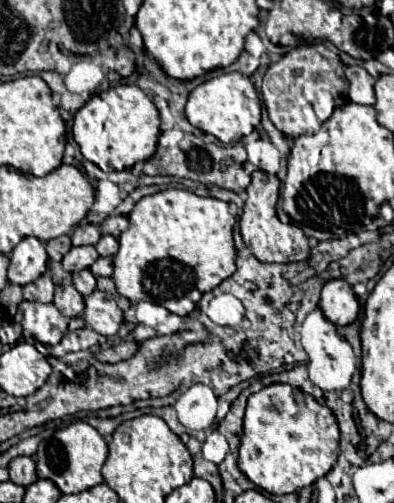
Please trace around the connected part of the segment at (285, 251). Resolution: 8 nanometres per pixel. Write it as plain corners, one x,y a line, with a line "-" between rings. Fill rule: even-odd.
261,170
251,174
251,182
246,188
247,198
243,216
239,218
239,228
243,242
251,250
251,254
259,262
299,262
309,256
309,244
302,228
297,224
283,224
275,214
275,206
279,200
279,178
269,176

